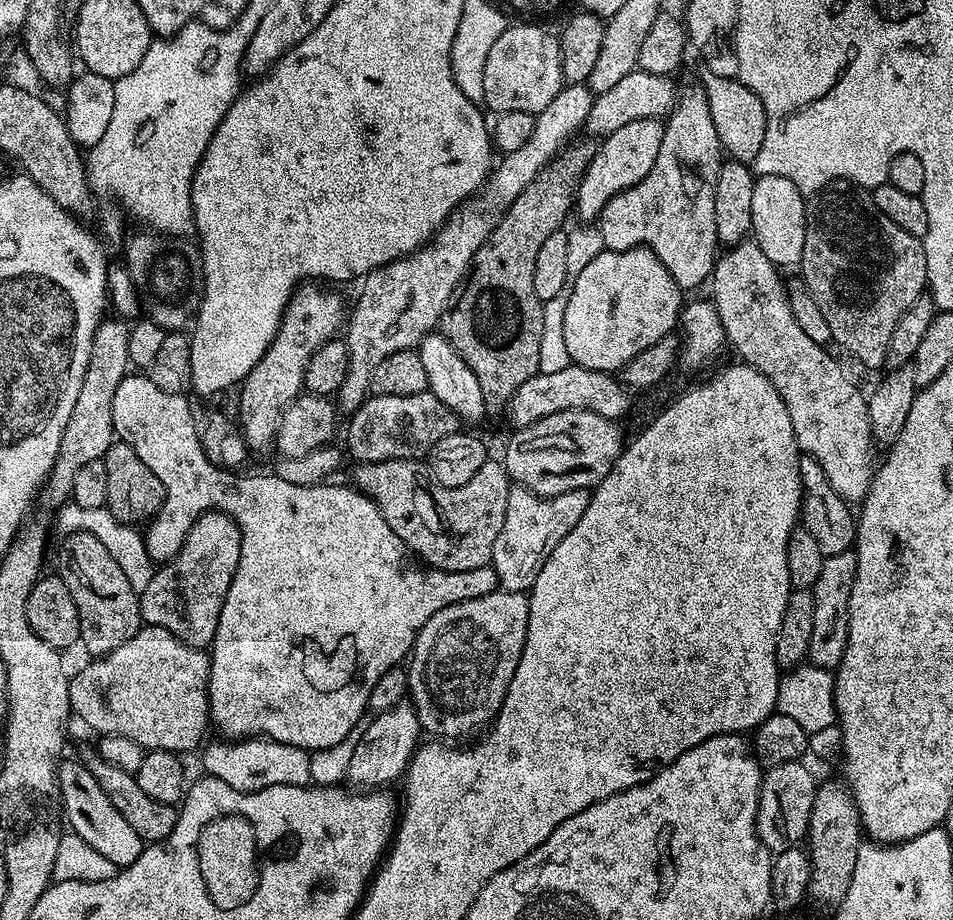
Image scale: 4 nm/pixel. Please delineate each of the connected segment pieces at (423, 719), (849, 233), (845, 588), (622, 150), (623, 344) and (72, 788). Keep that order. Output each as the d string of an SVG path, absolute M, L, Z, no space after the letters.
M497 590L482 598L470 598L470 602L446 606L422 626L412 645L406 671L410 703L416 709L418 722L425 733L433 732L436 738L452 738L448 736L468 736L491 725L504 701L510 678L514 678L514 670L518 670L529 618L530 606L525 593Z
M837 180L821 188L807 201L805 210L806 238L798 272L804 275L803 287L818 302L822 315L830 325L833 341L841 344L854 359L868 368L884 368L890 346L890 334L898 326L898 318L928 287L926 254L921 237L906 234L902 226L894 226L878 206L874 206L871 191L847 180Z
M855 551L824 557L822 574L818 574L818 582L811 588L814 598L814 631L810 638L808 660L819 668L835 670L839 668L846 654L848 641L848 607L850 606L850 590L854 586L854 578L858 574L858 558Z
M659 119L635 120L630 126L622 126L622 130L614 130L614 134L603 137L576 189L574 208L577 213L580 211L584 219L581 221L595 221L614 194L642 182L642 178L650 174L650 166L654 166L654 158L658 158L658 146L662 146L663 137L664 124Z
M643 246L621 252L605 250L598 254L598 258L593 258L583 268L582 274L571 281L567 294L566 323L562 336L566 338L566 350L570 353L572 363L613 374L623 370L630 358L642 354L646 346L654 346L658 338L673 335L680 319L680 310L686 303L685 293L678 282L670 278L670 270L658 262L658 254Z
M61 759L56 765L56 782L59 795L64 795L64 816L68 819L67 827L82 842L88 843L98 854L103 854L109 862L114 862L117 869L128 868L144 853L146 841L138 838L135 832L127 823L122 814L118 814L110 798L98 786L98 778L90 774L87 763L76 760Z

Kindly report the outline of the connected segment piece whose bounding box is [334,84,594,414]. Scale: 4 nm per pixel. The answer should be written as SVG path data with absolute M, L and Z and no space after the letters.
M565 84L546 110L535 113L534 130L526 140L526 146L507 153L501 159L504 161L501 164L499 161L484 181L482 191L465 200L431 240L410 255L399 256L394 262L363 277L360 297L346 320L350 362L346 378L334 397L341 413L351 414L363 406L370 395L370 378L382 361L390 358L390 354L398 354L398 350L415 349L439 325L454 290L472 266L474 254L486 238L490 238L514 198L534 182L536 175L576 134L574 132L587 125L593 99L594 93L587 84Z

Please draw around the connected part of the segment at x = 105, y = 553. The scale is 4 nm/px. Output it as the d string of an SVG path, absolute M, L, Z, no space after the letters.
M74 532L67 537L64 553L60 556L58 574L74 594L80 619L79 643L89 652L89 657L99 658L118 650L122 642L134 638L142 626L140 598L130 586L122 566L114 562L114 554L89 532Z

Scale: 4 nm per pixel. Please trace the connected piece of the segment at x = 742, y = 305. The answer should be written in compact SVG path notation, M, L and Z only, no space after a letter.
M741 242L733 244L727 249L728 252L719 257L715 268L712 270L710 277L710 285L712 284L712 293L710 299L718 310L718 318L722 318L722 326L724 327L724 335L727 343L732 344L732 348L737 352L739 359L745 364L752 365L754 370L758 370L767 380L774 386L774 390L778 390L778 394L782 394L782 402L786 402L786 411L790 414L790 426L794 426L794 438L798 442L801 453L810 458L814 458L814 462L818 462L818 466L822 466L822 470L826 470L826 478L830 478L830 486L834 486L834 490L849 506L859 505L866 498L866 494L872 485L874 475L874 465L877 463L878 456L872 453L874 449L874 441L872 439L872 427L870 426L870 414L868 413L868 402L865 393L860 393L860 388L844 373L844 368L828 353L829 349L823 344L813 342L807 334L798 326L797 319L794 318L794 310L790 310L790 302L788 301L789 289L784 288L784 280L780 277L781 269L774 262L770 262L766 255L759 249L755 242Z

